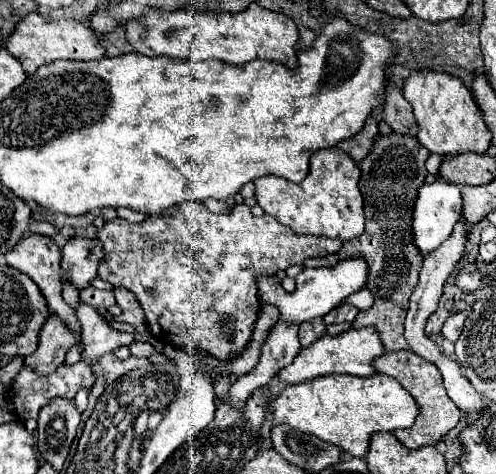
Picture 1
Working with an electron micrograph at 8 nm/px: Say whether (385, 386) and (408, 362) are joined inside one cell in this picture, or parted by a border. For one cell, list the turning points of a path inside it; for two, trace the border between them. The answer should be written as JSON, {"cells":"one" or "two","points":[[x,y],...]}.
{"cells":"two","points":[[376,372],[388,375],[402,383],[402,386],[411,394],[415,403],[419,406],[419,414],[413,426],[406,429],[397,429],[393,432]]}

